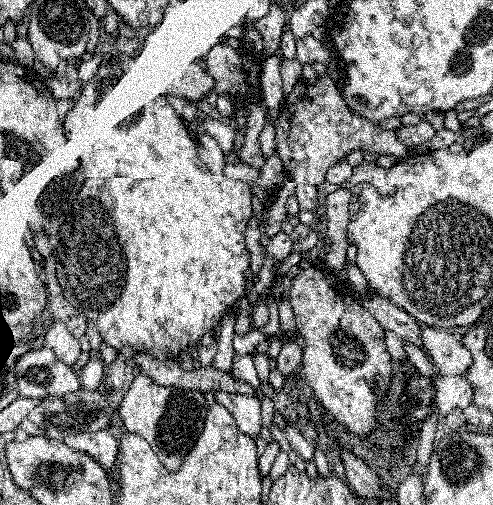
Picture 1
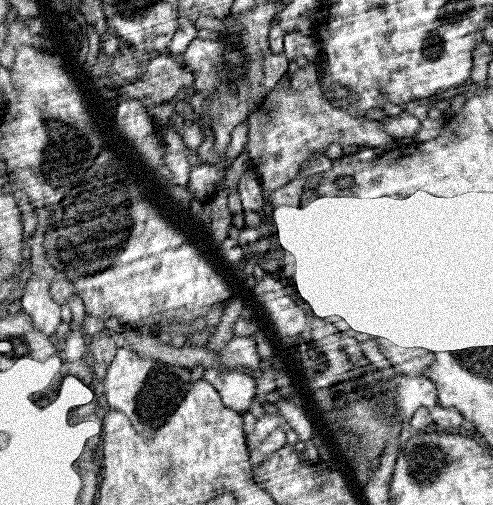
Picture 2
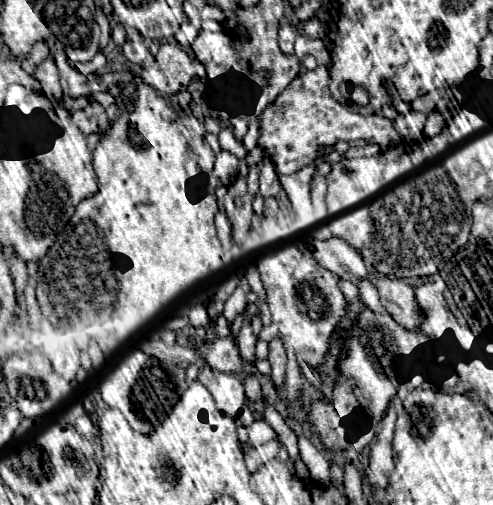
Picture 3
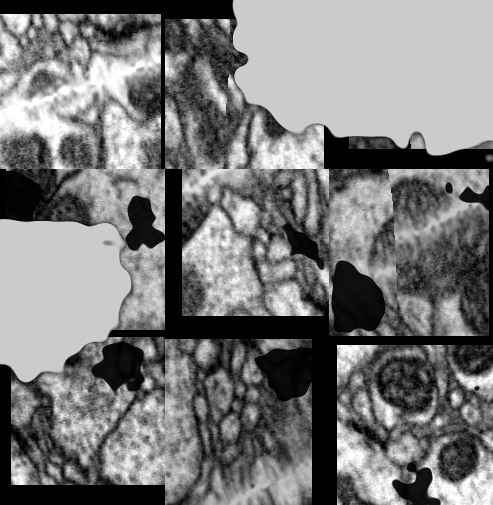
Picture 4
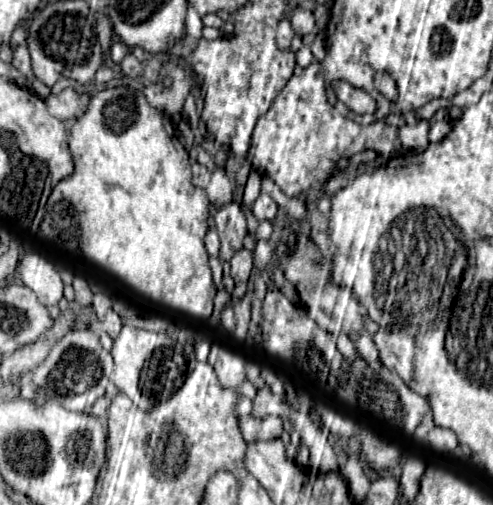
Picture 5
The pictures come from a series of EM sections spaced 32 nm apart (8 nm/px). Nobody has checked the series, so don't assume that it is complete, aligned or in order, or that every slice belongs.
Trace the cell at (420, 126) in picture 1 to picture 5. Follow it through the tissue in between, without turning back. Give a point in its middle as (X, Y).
(414, 139)

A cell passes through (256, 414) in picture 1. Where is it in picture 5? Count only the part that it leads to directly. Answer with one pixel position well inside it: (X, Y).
(230, 365)

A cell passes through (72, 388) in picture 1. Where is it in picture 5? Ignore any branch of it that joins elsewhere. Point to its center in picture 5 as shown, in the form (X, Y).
(14, 316)

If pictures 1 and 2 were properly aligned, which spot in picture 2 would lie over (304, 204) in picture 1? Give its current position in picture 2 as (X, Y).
(248, 203)

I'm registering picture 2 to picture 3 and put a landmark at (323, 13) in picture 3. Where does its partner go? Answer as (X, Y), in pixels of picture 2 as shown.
(314, 11)

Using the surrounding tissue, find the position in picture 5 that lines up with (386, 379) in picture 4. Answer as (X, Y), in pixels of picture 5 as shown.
(48, 36)

